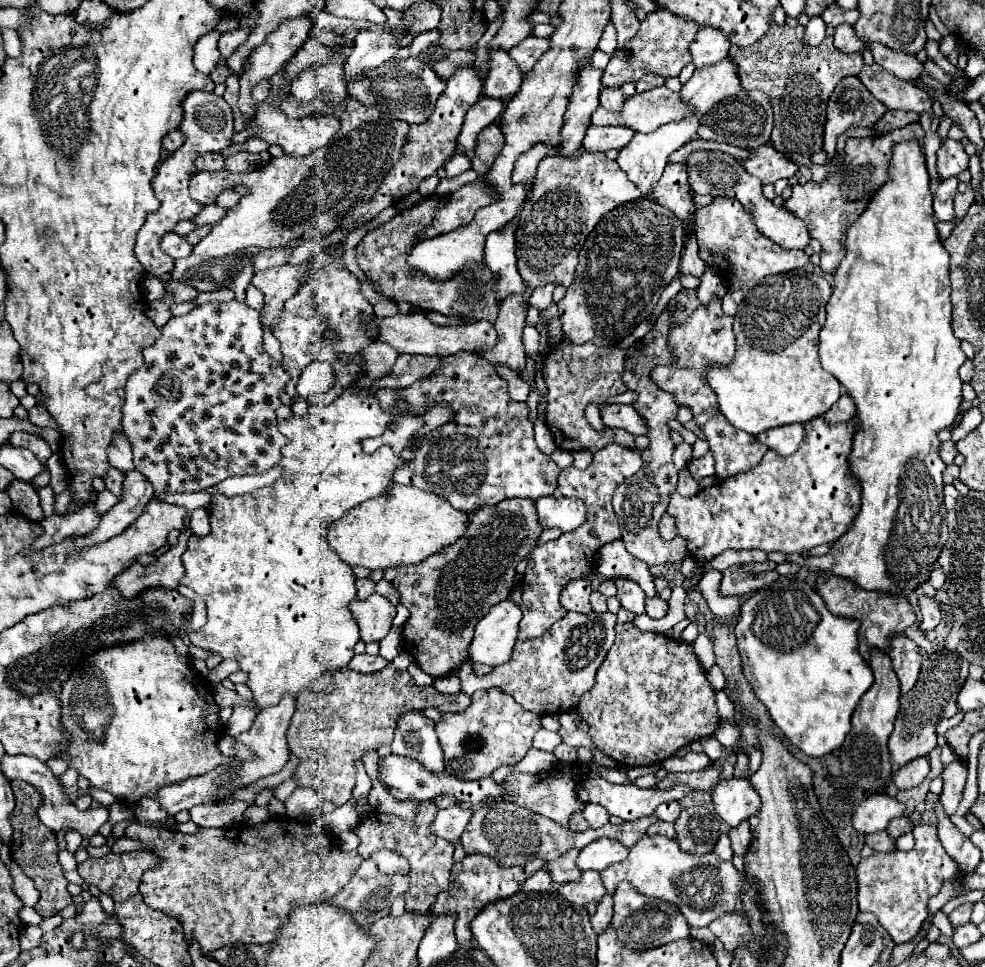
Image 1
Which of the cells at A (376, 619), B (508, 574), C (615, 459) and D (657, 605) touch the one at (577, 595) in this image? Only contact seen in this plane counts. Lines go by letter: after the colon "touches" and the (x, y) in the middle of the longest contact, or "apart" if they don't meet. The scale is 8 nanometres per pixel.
A: apart
B: apart
C: touches (564, 587)
D: apart

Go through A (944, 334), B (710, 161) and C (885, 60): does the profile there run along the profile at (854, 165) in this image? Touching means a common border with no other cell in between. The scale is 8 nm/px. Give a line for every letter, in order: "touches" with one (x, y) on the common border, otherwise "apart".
A: touches (872, 195)
B: touches (797, 218)
C: apart

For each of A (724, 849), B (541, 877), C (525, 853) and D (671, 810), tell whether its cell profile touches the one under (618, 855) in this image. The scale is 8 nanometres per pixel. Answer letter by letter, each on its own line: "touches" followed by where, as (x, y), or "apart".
A: apart
B: apart
C: touches (606, 837)
D: apart

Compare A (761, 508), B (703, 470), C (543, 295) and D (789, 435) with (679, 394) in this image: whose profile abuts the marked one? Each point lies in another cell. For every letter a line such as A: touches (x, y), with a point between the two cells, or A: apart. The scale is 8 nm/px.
A: touches (749, 468)
B: touches (713, 461)
C: apart
D: touches (761, 442)

